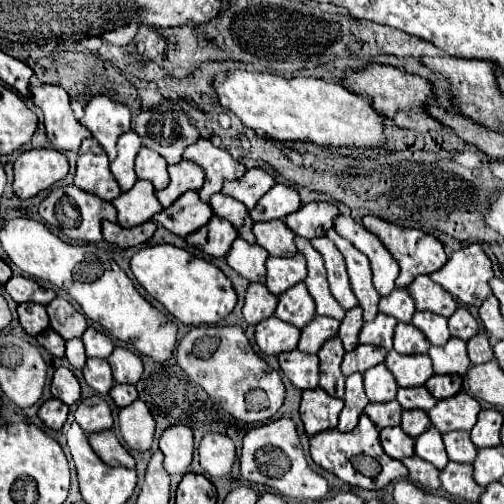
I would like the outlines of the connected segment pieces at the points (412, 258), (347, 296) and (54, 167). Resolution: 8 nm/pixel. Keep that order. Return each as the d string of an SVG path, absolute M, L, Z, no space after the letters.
M367 215L363 217L363 227L367 231L371 231L373 235L379 237L379 241L387 247L387 251L393 255L393 259L399 263L399 277L397 277L397 287L407 287L417 275L431 275L433 271L441 269L447 261L447 255L443 251L443 245L433 237L433 235L427 235L423 231L417 231L417 229L405 229L405 227L397 227L397 225L391 225L387 221L381 221L379 217L373 217L373 215Z
M317 237L311 239L311 245L323 255L325 259L325 267L327 267L327 277L329 277L329 287L333 297L339 301L339 305L343 309L351 309L357 305L357 297L351 291L349 285L349 277L345 271L345 261L343 255L339 253L339 249L327 239L327 237Z
M31 149L15 159L13 171L13 193L19 199L29 199L61 181L69 171L69 163L57 149Z

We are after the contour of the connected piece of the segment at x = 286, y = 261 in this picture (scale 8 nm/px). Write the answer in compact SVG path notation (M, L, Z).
M301 253L295 257L269 257L267 259L267 289L273 295L281 295L289 287L303 281L307 275L305 259Z

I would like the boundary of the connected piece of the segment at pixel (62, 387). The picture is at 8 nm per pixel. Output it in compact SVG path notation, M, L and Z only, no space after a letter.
M59 367L51 381L51 393L65 405L73 405L75 401L79 401L79 381L69 369Z

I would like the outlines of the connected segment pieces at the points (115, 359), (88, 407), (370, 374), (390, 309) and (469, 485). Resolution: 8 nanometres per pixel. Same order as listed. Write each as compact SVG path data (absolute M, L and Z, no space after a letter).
M115 347L113 353L107 357L111 369L113 369L113 379L117 383L131 383L135 385L141 379L143 373L143 363L139 355L135 355L131 349L125 347Z
M97 395L77 403L77 409L73 415L85 433L105 431L105 429L111 429L113 425L113 417L111 417L111 409L107 401Z
M379 363L363 373L365 377L365 391L369 401L393 401L399 385L395 383L391 371L385 367L385 363Z
M395 289L389 297L381 297L379 311L395 317L401 323L411 323L411 317L415 313L415 303L407 293L407 289Z
M449 461L447 467L441 471L441 483L449 495L461 497L471 503L475 503L483 493L483 487L477 485L473 479L473 465Z

